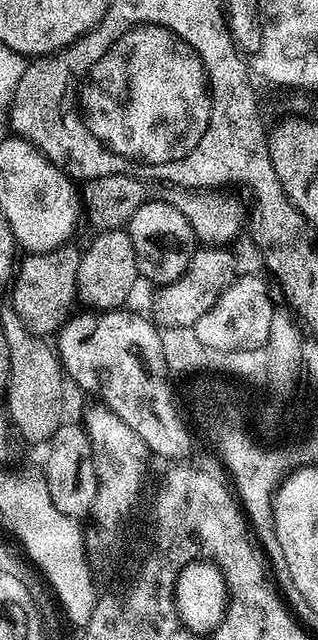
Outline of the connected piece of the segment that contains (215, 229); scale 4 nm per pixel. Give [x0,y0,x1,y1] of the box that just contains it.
[82,173,246,247]

